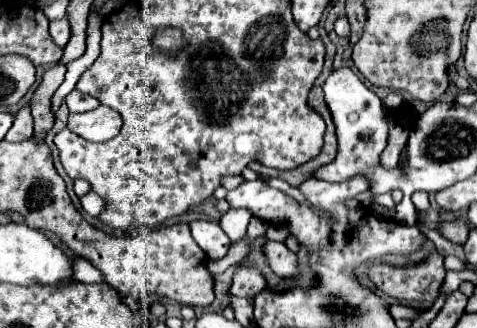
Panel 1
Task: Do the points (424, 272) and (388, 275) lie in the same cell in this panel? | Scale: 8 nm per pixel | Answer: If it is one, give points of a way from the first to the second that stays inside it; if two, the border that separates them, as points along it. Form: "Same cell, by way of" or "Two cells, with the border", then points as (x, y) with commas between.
Same cell, by way of (405, 273)

